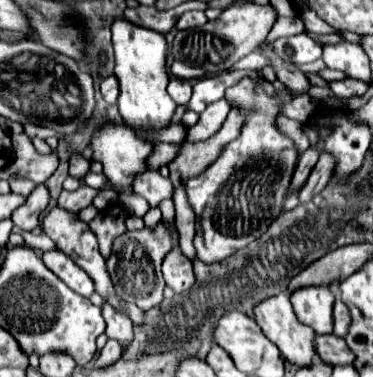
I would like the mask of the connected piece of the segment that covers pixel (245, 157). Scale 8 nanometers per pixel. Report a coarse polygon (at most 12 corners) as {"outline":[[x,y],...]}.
{"outline":[[250,77],[240,137],[186,185],[196,257],[210,265],[282,213],[298,163],[278,105]]}

